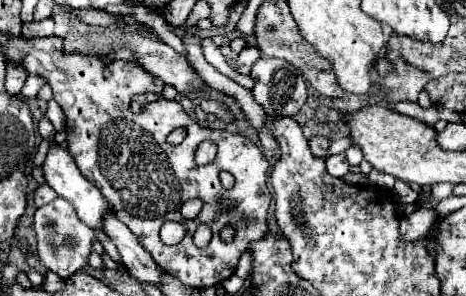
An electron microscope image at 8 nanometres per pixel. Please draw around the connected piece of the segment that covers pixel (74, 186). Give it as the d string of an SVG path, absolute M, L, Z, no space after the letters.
M46 117L40 119L40 123L38 123L38 131L40 131L42 139L50 139L50 149L48 149L48 155L46 155L44 165L42 165L42 173L44 173L46 183L56 191L58 197L62 197L62 199L66 199L68 203L74 205L78 217L80 217L88 227L102 229L102 219L104 219L106 213L110 213L110 203L102 197L102 193L98 191L98 187L94 187L86 177L82 177L82 173L78 171L78 167L76 167L72 155L70 155L66 149L62 149L60 145L54 143L54 135L56 135L56 131L54 131L52 123L50 123Z

